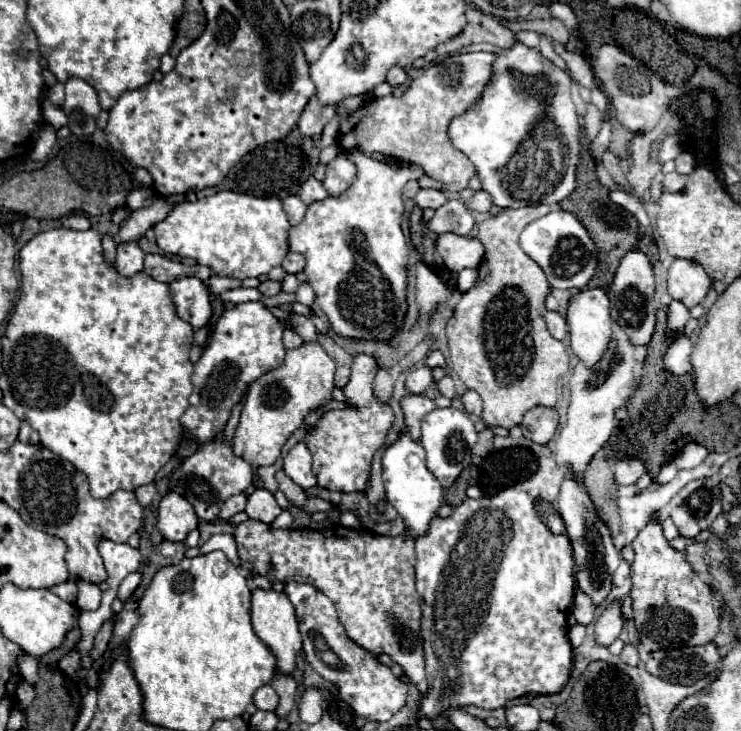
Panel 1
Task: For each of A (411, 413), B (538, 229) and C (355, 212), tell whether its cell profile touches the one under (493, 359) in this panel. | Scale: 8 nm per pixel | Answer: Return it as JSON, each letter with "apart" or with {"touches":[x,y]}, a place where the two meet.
{"A":"apart","B":{"touches":[529,255]},"C":"apart"}

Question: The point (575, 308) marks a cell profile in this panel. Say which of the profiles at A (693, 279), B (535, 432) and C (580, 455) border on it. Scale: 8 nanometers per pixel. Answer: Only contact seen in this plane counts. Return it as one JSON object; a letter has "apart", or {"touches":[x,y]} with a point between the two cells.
{"A":"apart","B":"apart","C":{"touches":[603,356]}}

